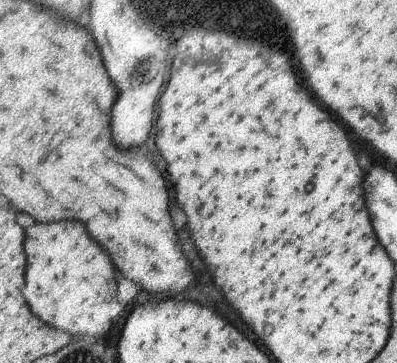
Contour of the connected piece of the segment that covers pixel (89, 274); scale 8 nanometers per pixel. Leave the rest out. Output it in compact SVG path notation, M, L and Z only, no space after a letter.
M81 221L37 223L27 229L27 291L25 297L35 315L57 329L75 333L77 337L101 337L109 333L115 317L125 305L117 297L115 263L109 253L91 237Z

